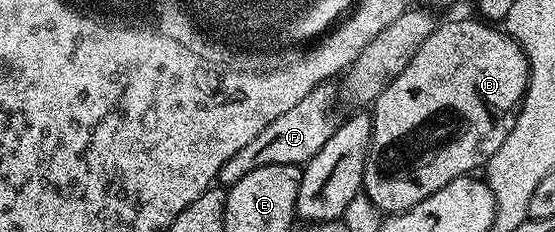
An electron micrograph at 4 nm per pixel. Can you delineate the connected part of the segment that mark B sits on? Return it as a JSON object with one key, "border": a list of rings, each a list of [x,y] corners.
{"border":[[[456,18],[453,22],[441,21],[433,33],[426,36],[425,42],[414,52],[410,64],[406,64],[406,68],[402,68],[400,75],[380,93],[379,98],[371,107],[371,110],[373,109],[372,119],[370,119],[372,142],[368,146],[368,159],[364,165],[362,190],[363,193],[367,194],[369,200],[385,215],[400,214],[403,210],[414,208],[414,204],[418,204],[434,192],[438,192],[438,188],[446,188],[446,184],[450,180],[471,175],[476,172],[479,166],[481,169],[488,163],[490,156],[494,152],[498,152],[498,148],[502,148],[502,140],[506,140],[506,136],[512,127],[514,111],[524,101],[524,92],[528,89],[528,71],[530,67],[528,57],[524,55],[520,43],[512,35],[504,33],[503,29],[497,28],[487,21],[473,18]]]}

